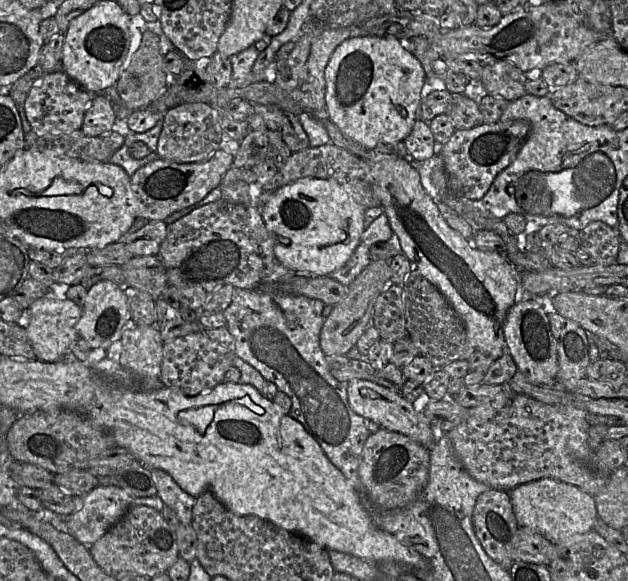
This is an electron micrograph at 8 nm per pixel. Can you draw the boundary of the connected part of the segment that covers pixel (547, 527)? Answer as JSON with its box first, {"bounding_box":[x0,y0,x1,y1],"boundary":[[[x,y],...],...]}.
{"bounding_box":[509,478,598,546],"boundary":[[[542,478],[519,485],[509,492],[509,497],[519,527],[534,530],[555,546],[592,531],[598,518],[592,495],[554,478]]]}

